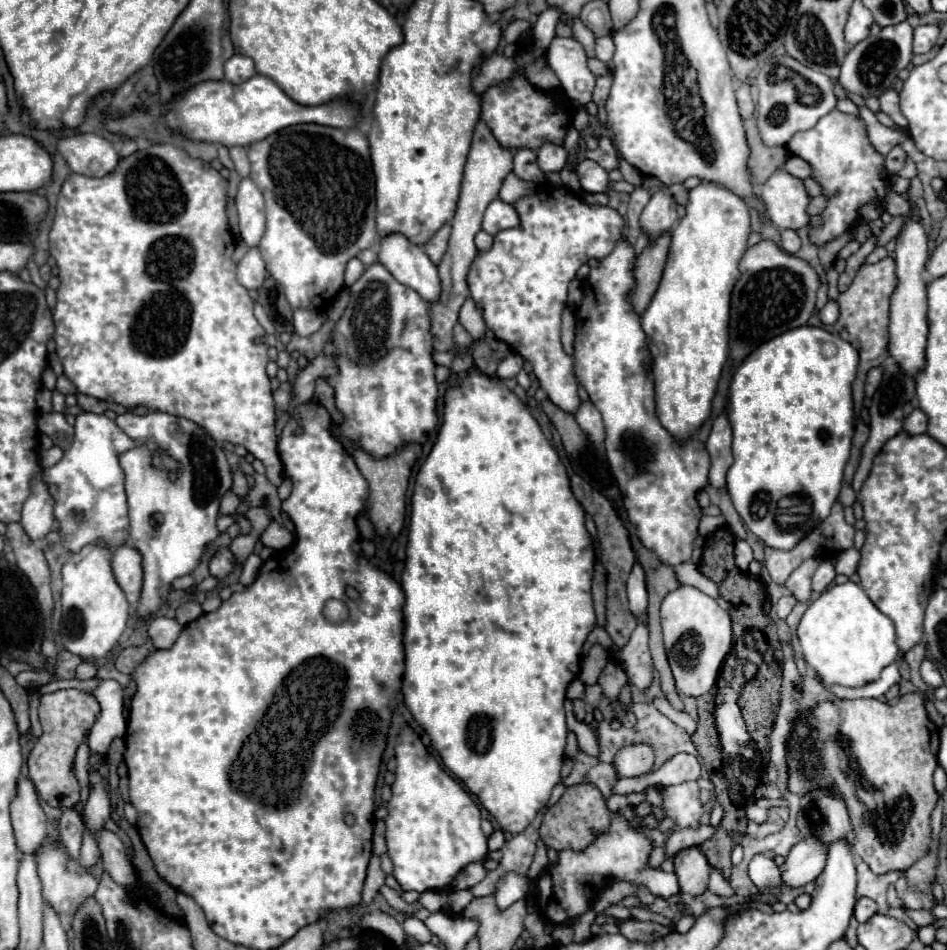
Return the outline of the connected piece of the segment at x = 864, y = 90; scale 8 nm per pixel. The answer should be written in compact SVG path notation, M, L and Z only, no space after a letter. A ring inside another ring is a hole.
M899 22L893 26L885 26L879 36L869 36L863 42L859 42L857 46L853 46L841 66L841 74L839 74L839 84L855 94L861 96L881 96L887 88L893 86L893 80L897 78L897 74L909 66L911 62L911 40L913 40L913 28L909 26L909 22Z

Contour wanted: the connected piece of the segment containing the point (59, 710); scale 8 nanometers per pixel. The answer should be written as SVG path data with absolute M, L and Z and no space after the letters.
M67 688L67 690L57 690L51 694L43 694L39 700L39 720L43 726L43 734L33 746L27 766L29 766L29 778L33 780L39 798L43 798L47 804L55 808L69 808L79 802L79 792L81 786L77 782L73 762L75 762L75 752L85 740L87 732L91 730L93 722L99 716L99 702L95 696Z

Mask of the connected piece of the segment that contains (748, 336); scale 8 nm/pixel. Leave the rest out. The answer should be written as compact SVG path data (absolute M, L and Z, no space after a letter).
M761 240L747 248L739 264L741 278L737 280L731 296L731 358L741 362L753 346L761 346L769 338L807 324L815 312L817 290L821 286L817 272L809 262L783 252L775 242Z

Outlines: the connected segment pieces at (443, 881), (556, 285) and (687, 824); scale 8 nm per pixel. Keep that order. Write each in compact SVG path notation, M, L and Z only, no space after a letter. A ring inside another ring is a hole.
M409 726L395 738L395 760L393 794L387 802L389 814L385 818L387 854L393 860L393 876L403 890L445 892L467 864L487 856L487 836L481 830L479 806L457 780L443 772Z
M555 186L539 188L535 196L521 198L513 206L521 216L521 226L495 234L493 248L475 256L467 280L471 298L483 310L487 328L495 332L495 338L507 342L517 354L531 362L533 372L549 400L567 414L575 414L581 400L577 392L577 380L573 376L573 360L569 354L565 354L561 344L561 312L567 300L567 286L575 278L575 272L581 264L585 264L589 258L601 260L613 250L615 242L621 238L625 222L617 210L609 206L589 206L567 188Z
M681 782L675 786L665 786L661 790L663 806L651 806L655 820L671 818L675 822L673 830L697 828L705 806L699 800L699 784L697 782Z

